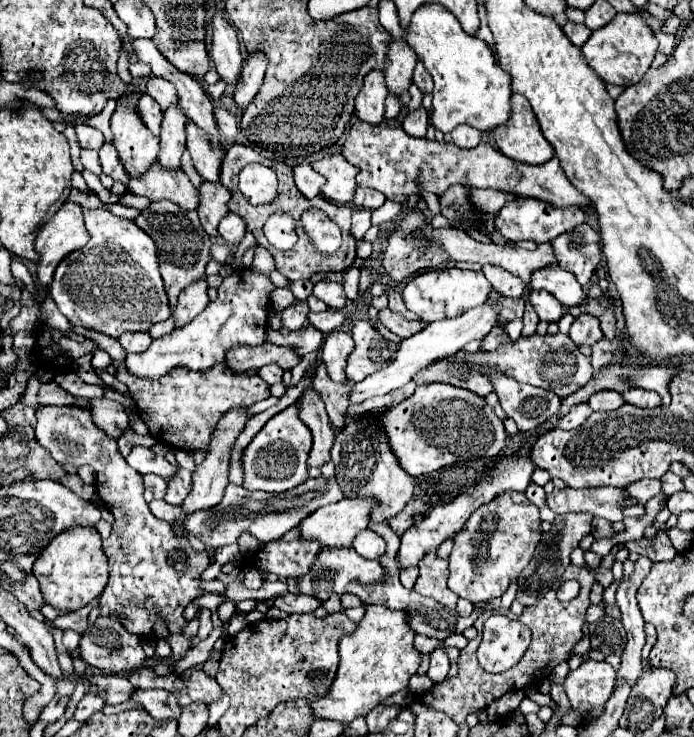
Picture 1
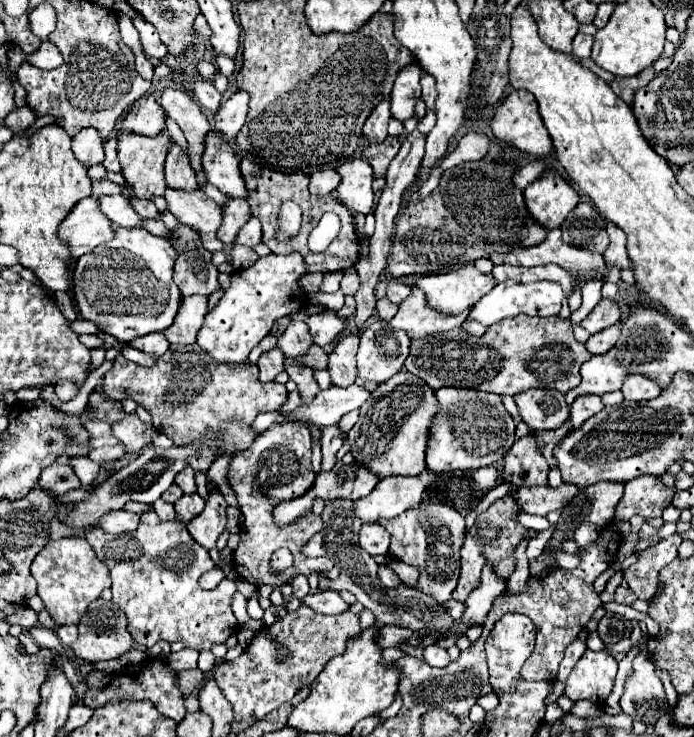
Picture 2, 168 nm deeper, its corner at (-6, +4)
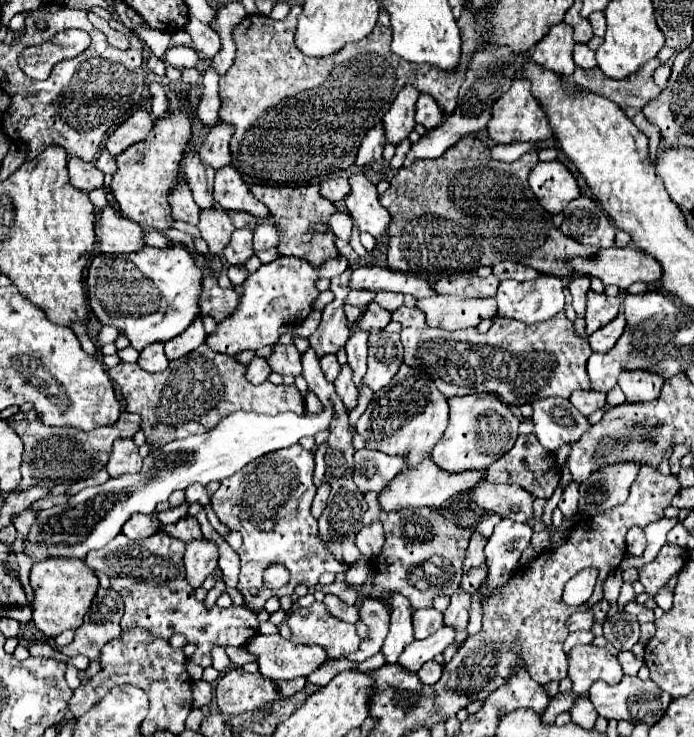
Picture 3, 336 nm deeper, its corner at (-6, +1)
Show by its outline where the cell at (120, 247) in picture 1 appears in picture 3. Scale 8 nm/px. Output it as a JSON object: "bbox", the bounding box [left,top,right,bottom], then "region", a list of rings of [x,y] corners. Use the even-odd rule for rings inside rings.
{"bbox":[87,246,201,350],"region":[[[143,246],[139,252],[133,254],[97,254],[91,260],[87,270],[87,292],[91,296],[89,304],[99,324],[109,324],[119,328],[131,342],[135,350],[143,350],[151,342],[167,342],[181,334],[193,318],[199,314],[199,286],[201,286],[201,268],[195,264],[193,256],[185,248],[169,246],[169,248],[155,248]]]}

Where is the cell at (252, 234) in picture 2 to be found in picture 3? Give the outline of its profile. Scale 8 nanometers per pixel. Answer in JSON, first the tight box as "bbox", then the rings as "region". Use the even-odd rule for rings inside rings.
{"bbox":[253,224,277,252],"region":[[[257,224],[255,226],[255,234],[253,234],[253,250],[261,252],[261,250],[269,250],[273,246],[277,246],[277,228],[273,224]]]}

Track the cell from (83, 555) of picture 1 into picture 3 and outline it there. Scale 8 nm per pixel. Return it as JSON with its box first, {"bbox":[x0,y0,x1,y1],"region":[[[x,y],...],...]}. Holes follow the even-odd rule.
{"bbox":[29,558,99,638],"region":[[[45,558],[41,562],[35,562],[29,580],[35,590],[33,622],[37,630],[41,630],[47,638],[55,638],[65,630],[79,628],[99,588],[99,578],[95,576],[95,570],[79,558]]]}

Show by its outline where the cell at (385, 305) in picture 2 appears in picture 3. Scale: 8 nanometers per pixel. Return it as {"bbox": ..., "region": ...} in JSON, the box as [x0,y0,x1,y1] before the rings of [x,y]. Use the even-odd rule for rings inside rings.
{"bbox":[391,304,593,406],"region":[[[405,304],[391,314],[391,320],[403,326],[401,344],[405,348],[405,364],[429,374],[445,398],[491,392],[505,404],[521,406],[549,396],[569,398],[575,390],[589,390],[585,364],[593,350],[589,340],[575,332],[565,312],[533,326],[495,318],[485,334],[477,332],[477,328],[457,332],[429,328],[425,314]]]}

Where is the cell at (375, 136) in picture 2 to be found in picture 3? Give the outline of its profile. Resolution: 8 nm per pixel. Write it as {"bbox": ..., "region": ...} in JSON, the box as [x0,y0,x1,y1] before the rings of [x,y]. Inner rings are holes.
{"bbox":[355,122,387,168],"region":[[[379,122],[377,126],[373,126],[373,128],[365,134],[365,138],[363,138],[363,142],[361,142],[361,148],[359,148],[357,158],[355,158],[357,168],[365,168],[365,166],[375,164],[375,162],[381,158],[381,154],[383,154],[385,140],[387,140],[387,138],[385,138],[385,128],[383,128],[383,124]]]}

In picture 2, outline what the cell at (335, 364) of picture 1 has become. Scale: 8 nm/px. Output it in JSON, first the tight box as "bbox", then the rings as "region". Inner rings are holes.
{"bbox":[329,335,357,387],"region":[[[347,335],[343,337],[335,351],[329,355],[329,373],[331,381],[337,387],[349,387],[355,383],[357,377],[357,365],[355,365],[355,355],[357,355],[357,335]]]}

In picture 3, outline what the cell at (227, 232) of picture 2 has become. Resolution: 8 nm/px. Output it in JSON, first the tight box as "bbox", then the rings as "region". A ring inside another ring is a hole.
{"bbox":[223,228,253,264],"region":[[[237,228],[231,234],[229,244],[223,250],[223,256],[229,264],[243,264],[247,258],[253,256],[253,248],[251,248],[251,238],[253,238],[253,230],[251,228]]]}

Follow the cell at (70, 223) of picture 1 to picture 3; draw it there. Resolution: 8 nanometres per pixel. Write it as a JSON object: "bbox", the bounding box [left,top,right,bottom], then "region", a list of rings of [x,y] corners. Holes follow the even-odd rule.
{"bbox":[95,206,143,254],"region":[[[113,206],[95,212],[95,248],[109,254],[125,254],[143,246],[143,228],[123,218]]]}

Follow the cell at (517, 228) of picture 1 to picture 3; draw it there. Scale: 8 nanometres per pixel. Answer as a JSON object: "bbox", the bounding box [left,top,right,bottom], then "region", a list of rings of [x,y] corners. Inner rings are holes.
{"bbox":[529,160,581,214],"region":[[[557,160],[539,162],[529,174],[529,186],[549,214],[561,214],[581,194],[573,174]]]}

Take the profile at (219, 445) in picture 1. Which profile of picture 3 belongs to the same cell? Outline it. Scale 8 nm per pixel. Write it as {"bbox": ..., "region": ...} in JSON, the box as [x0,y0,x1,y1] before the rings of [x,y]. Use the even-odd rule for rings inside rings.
{"bbox":[185,538,219,590],"region":[[[199,538],[199,540],[193,540],[187,544],[185,570],[187,570],[189,584],[195,590],[203,584],[203,580],[207,576],[213,574],[213,570],[217,568],[217,560],[219,560],[219,548],[217,548],[215,540]]]}

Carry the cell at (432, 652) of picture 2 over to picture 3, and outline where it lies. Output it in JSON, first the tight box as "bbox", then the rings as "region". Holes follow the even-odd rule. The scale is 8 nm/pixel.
{"bbox":[417,660,443,684],"region":[[[429,660],[429,662],[425,662],[425,666],[421,666],[417,676],[425,684],[435,684],[441,678],[441,672],[443,672],[443,666],[439,662],[435,662],[435,660]]]}

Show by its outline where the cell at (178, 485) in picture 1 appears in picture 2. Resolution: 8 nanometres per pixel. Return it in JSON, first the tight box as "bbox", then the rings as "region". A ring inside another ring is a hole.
{"bbox":[175,493,205,523],"region":[[[193,493],[193,495],[183,495],[177,503],[175,503],[175,513],[177,513],[177,521],[181,523],[189,523],[191,519],[195,519],[205,507],[205,501]]]}

